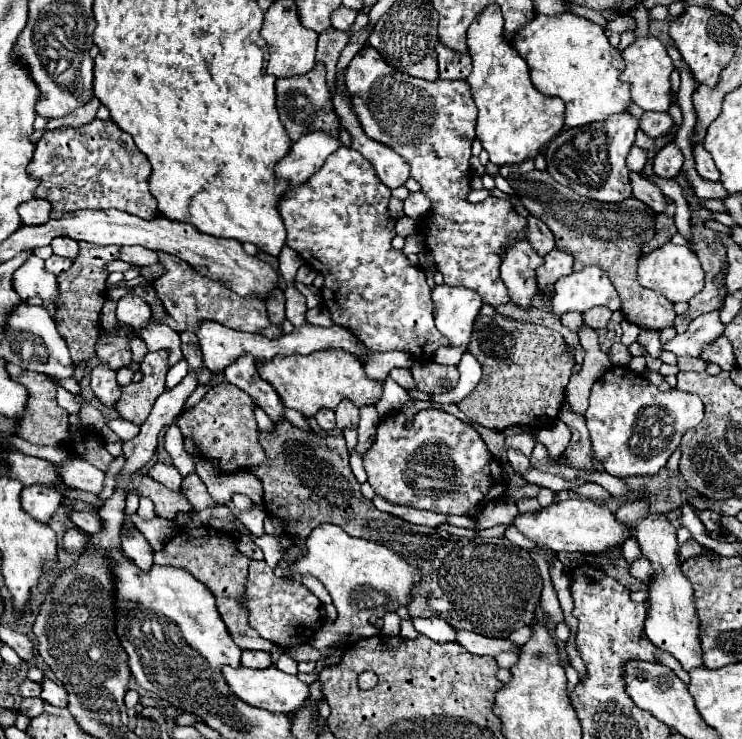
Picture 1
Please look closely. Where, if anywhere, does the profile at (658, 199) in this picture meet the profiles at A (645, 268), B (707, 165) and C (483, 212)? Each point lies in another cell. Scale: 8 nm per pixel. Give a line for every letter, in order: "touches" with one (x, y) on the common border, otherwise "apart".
A: apart
B: apart
C: apart

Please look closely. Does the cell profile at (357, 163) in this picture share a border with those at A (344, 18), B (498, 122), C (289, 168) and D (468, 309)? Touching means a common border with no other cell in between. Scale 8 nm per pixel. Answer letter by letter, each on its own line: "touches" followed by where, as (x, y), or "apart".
A: apart
B: apart
C: touches (317, 170)
D: touches (433, 320)

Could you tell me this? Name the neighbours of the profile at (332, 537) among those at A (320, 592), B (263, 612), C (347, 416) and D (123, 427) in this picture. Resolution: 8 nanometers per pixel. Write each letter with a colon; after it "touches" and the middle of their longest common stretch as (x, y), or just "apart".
A: touches (320, 582)
B: touches (315, 632)
C: apart
D: apart

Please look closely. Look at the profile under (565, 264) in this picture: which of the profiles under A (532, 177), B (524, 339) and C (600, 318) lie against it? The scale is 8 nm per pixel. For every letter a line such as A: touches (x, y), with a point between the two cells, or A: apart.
A: touches (569, 253)
B: apart
C: apart

